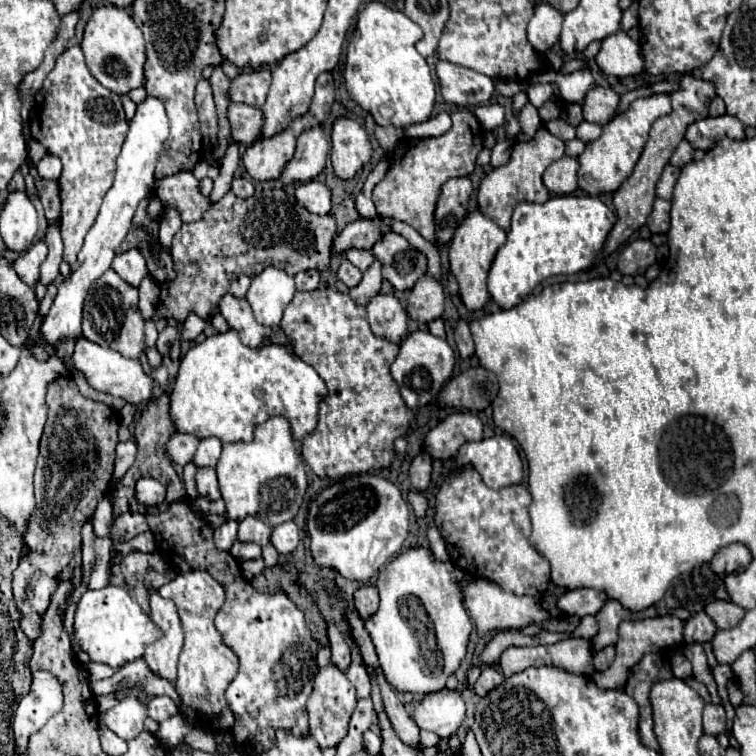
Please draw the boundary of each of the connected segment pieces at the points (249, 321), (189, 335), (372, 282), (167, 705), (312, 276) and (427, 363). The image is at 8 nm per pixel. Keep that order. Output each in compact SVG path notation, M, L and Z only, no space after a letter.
M225 293L223 299L219 301L219 313L225 317L225 321L231 325L231 329L235 329L239 333L241 341L249 347L263 345L263 335L269 335L269 339L275 343L287 345L287 337L281 329L269 329L255 321L247 299L237 299L235 295Z
M189 315L183 323L181 337L183 337L183 341L193 341L199 333L203 333L203 329L205 329L205 321L197 315Z
M377 257L373 259L373 263L369 265L369 269L363 273L363 279L357 287L353 287L349 291L349 295L359 303L359 305L367 305L371 297L375 297L381 289L381 265L377 261Z
M153 697L147 705L148 716L161 723L177 711L177 705L169 697Z
M307 269L295 275L295 283L299 291L313 291L319 287L319 271L317 269Z
M413 331L403 339L401 351L391 365L391 375L397 381L407 407L423 407L439 395L439 389L443 389L445 381L451 377L453 367L455 353L445 339L431 335L429 331Z

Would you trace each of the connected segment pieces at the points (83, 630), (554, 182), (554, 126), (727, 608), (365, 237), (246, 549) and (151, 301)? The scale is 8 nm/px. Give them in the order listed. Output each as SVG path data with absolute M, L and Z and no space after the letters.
M107 585L99 591L85 591L75 611L75 637L91 661L119 669L135 659L141 659L145 649L163 637L163 631L149 619L147 613L123 587Z
M563 157L561 161L555 161L547 167L543 173L543 183L553 195L571 195L579 187L577 173L579 161L575 157Z
M551 119L551 121L545 121L543 127L545 127L549 133L553 133L555 137L563 139L563 141L569 141L569 139L575 137L575 129L573 129L569 123L565 123L563 119Z
M713 601L705 607L705 613L715 621L717 629L735 627L745 615L745 611L741 607L737 607L735 603L731 603L731 601L729 603L727 601Z
M361 217L353 223L349 223L333 241L335 251L347 251L351 247L355 249L373 249L377 241L381 241L383 231L379 227L379 219L367 219Z
M235 541L231 547L231 555L239 561L247 561L247 559L255 559L261 557L261 547L255 543L243 543L243 541Z
M145 277L139 285L139 311L145 319L151 319L159 301L159 283L153 277Z

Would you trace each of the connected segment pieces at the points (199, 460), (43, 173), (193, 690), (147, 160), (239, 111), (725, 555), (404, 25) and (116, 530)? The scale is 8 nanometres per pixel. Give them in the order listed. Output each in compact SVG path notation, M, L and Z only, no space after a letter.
M217 437L201 439L199 449L193 457L193 463L197 467L215 467L219 461L219 455L221 455L221 447L223 447L223 443Z
M45 155L37 163L37 173L41 179L59 179L61 177L61 161L53 155Z
M187 571L179 573L173 581L159 587L159 595L175 601L179 617L185 629L185 645L179 655L179 677L175 681L177 693L181 695L181 713L193 727L201 727L209 733L231 729L233 713L225 699L227 685L235 679L239 669L239 657L233 649L223 645L219 631L215 629L215 613L223 607L225 593L223 585L215 581L207 571Z
M147 97L143 103L137 105L137 113L129 125L127 141L123 145L121 155L117 157L115 183L103 197L99 217L95 221L95 225L91 227L91 231L87 233L83 249L77 255L77 261L71 265L71 275L59 285L59 293L57 293L49 313L41 321L39 331L27 341L27 349L37 347L37 345L55 347L55 345L59 345L59 341L67 341L67 339L75 341L81 337L81 309L83 309L85 295L87 295L91 283L95 279L99 279L111 267L115 249L125 239L139 201L155 189L155 165L159 159L161 145L167 139L167 133L169 133L169 119L167 119L163 103L155 97Z
M229 103L229 123L233 139L251 145L261 139L263 111L259 107L245 107L243 103Z
M733 543L715 553L715 557L711 561L711 569L717 575L729 575L735 571L743 571L751 563L751 559L753 559L751 551L745 545Z
M371 1L357 19L357 27L349 39L347 47L347 61L345 61L345 85L355 103L359 103L365 111L373 115L377 125L381 127L399 127L407 129L413 123L421 123L431 117L433 103L435 103L435 85L431 79L431 69L427 61L417 53L415 43L423 37L423 31L417 23L413 23L403 11L391 9L381 1Z
M121 513L119 517L115 517L113 529L111 529L111 539L117 541L129 541L135 535L147 531L147 521L141 513Z

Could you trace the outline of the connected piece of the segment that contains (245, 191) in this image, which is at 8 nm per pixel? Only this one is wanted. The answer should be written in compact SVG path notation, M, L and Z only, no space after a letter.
M235 177L231 191L233 191L237 197L241 197L241 199L251 197L251 195L253 195L253 179L249 179L249 177Z

